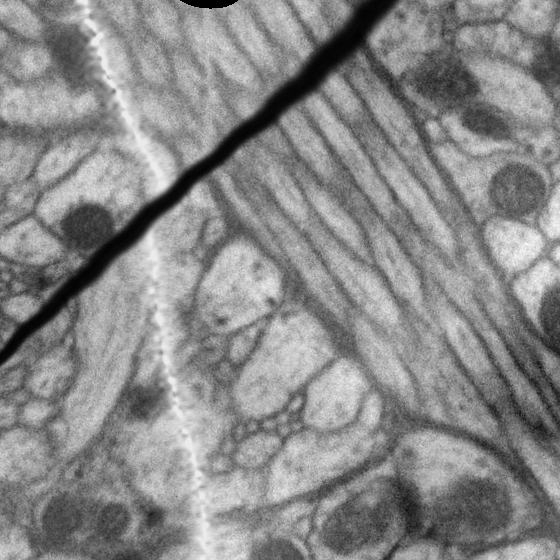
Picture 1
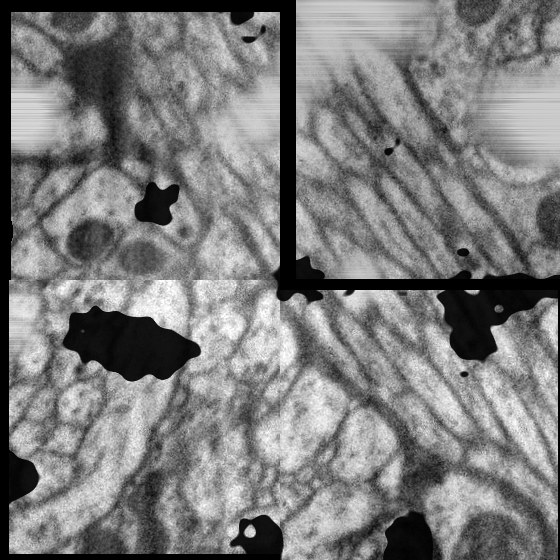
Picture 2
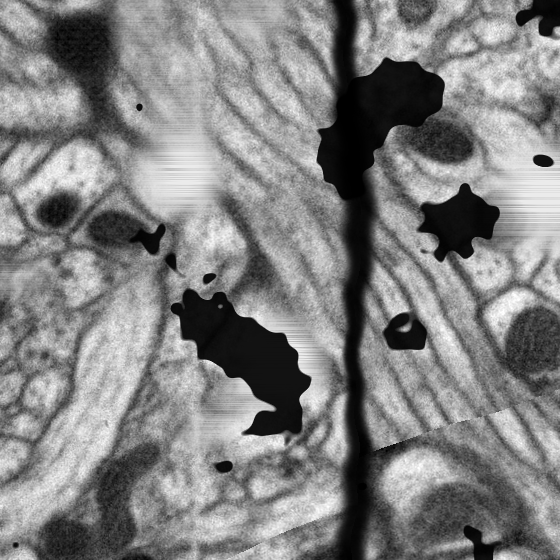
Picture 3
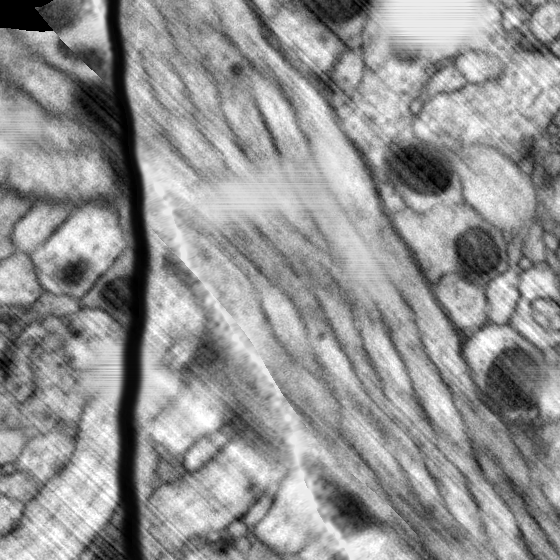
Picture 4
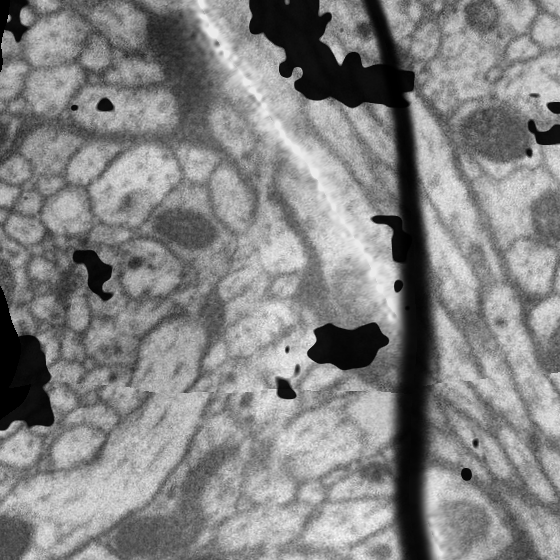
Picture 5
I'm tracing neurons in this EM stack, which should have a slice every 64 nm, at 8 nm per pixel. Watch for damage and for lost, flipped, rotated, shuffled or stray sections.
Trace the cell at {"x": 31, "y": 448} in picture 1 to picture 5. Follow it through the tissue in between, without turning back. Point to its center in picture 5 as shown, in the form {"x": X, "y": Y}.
{"x": 75, "y": 447}

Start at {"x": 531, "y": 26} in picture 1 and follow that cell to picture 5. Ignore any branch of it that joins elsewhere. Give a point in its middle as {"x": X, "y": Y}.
{"x": 552, "y": 33}

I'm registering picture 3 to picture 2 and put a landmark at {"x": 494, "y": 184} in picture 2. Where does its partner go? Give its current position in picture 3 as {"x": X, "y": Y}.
{"x": 422, "y": 182}

